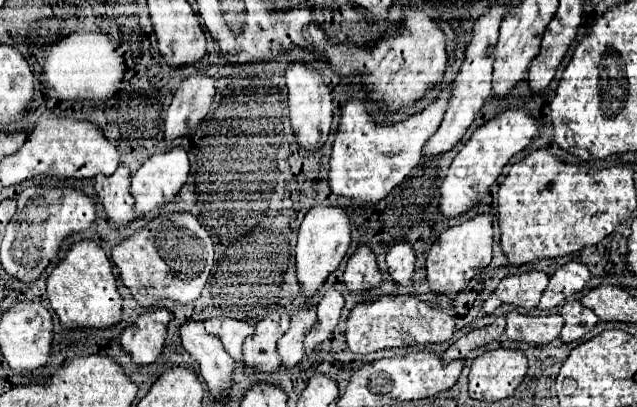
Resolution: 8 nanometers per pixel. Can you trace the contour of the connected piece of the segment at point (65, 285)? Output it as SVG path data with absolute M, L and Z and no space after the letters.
M89 238L69 246L67 256L57 266L53 266L51 274L47 276L45 290L53 310L67 328L103 328L113 326L121 320L121 296L117 292L113 264L107 258L105 250Z

